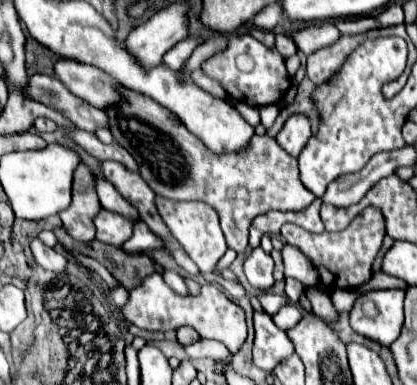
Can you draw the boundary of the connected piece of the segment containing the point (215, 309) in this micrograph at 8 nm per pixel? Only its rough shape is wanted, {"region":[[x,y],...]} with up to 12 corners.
{"region":[[151,274],[123,316],[143,330],[195,328],[235,354],[245,312],[215,284],[177,296]]}

